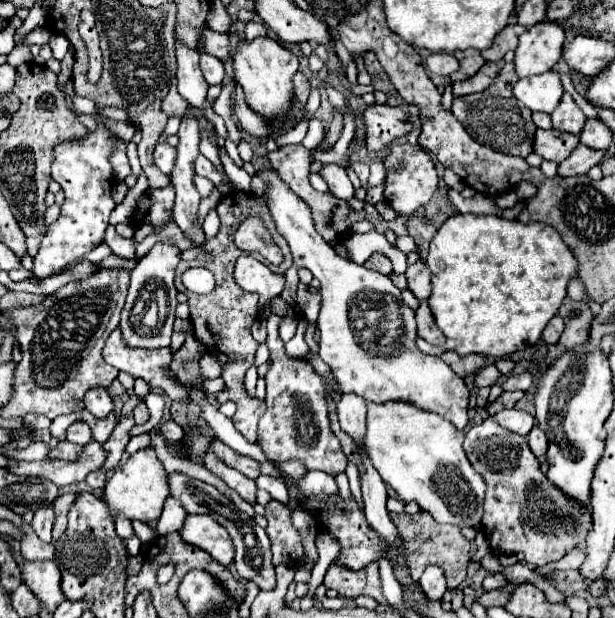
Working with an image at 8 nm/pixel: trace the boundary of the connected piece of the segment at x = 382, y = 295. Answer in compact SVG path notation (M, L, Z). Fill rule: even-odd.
M274 169L258 171L258 175L262 175L270 185L266 191L268 209L278 231L286 237L293 256L292 267L285 273L285 288L280 297L289 305L296 302L300 268L310 269L312 275L320 279L322 301L316 321L322 333L320 357L330 365L342 393L356 393L372 403L404 399L418 409L438 413L462 431L468 425L468 387L464 379L458 377L440 357L428 357L416 349L414 313L402 301L402 293L396 289L396 285L386 275L340 257L316 233L310 207L298 195L294 195L284 181L280 181ZM368 309L386 309L386 315L376 325L374 335L370 335L370 325L366 329L362 327L362 313Z

